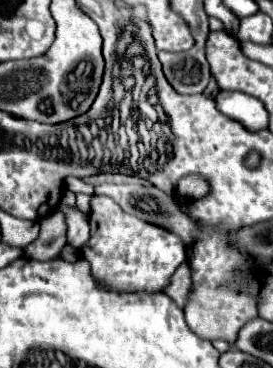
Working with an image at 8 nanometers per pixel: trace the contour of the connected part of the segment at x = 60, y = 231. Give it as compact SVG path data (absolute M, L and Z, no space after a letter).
M54 211L40 221L40 235L36 241L24 247L22 257L36 261L52 261L60 257L60 251L66 243L68 239L66 239L64 215L60 211Z

